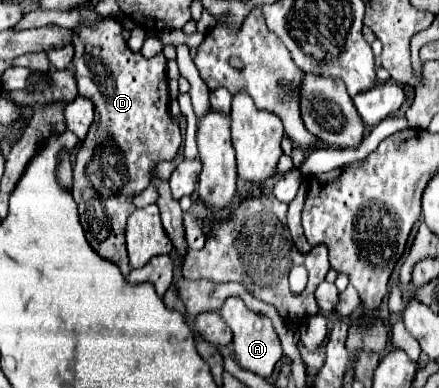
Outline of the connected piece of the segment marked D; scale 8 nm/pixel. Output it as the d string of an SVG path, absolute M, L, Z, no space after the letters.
M103 18L101 24L95 28L77 26L77 30L81 30L81 38L73 42L73 72L79 94L95 104L95 120L89 128L87 138L81 142L81 148L75 158L73 198L77 198L79 218L81 226L85 228L87 242L99 256L115 262L127 276L129 260L125 248L125 222L129 214L137 210L137 206L133 204L133 196L141 194L151 184L153 166L161 160L173 160L181 144L179 126L169 114L169 88L165 74L167 60L165 56L145 58L141 52L133 52L121 36L121 24L115 18Z

